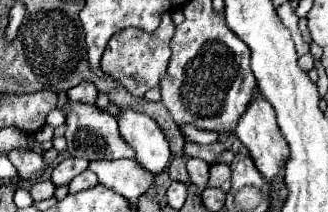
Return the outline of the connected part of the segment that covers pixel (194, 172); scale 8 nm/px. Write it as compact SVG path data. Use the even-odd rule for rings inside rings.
M189 158L187 162L187 172L191 178L191 184L197 188L197 194L201 196L201 192L207 188L207 178L209 178L209 164L199 160L199 158Z

